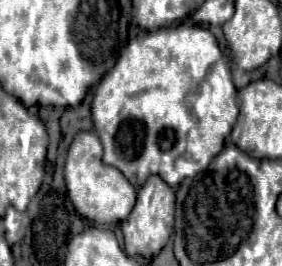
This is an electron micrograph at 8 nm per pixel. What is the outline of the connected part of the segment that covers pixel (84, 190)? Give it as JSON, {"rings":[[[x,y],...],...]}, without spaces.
{"rings":[[[81,131],[75,135],[67,161],[65,161],[65,183],[71,203],[75,205],[77,213],[95,223],[117,223],[127,219],[129,211],[135,203],[135,187],[117,171],[115,167],[107,167],[101,161],[103,147],[93,131]]]}

